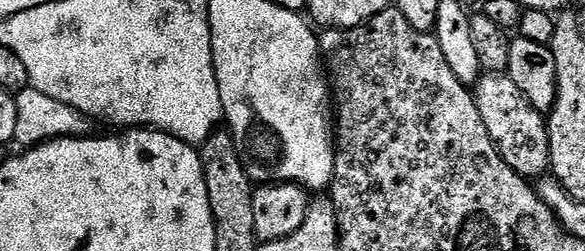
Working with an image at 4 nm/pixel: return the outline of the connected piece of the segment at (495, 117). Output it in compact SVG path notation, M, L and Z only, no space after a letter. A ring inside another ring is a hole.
M506 72L487 73L480 76L478 85L474 86L473 96L477 111L487 128L487 134L499 148L499 154L522 177L539 179L551 168L551 148L547 134L547 121L544 114L532 109L529 99L521 95L521 87L513 83Z

